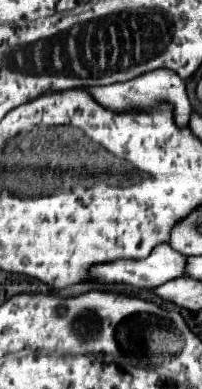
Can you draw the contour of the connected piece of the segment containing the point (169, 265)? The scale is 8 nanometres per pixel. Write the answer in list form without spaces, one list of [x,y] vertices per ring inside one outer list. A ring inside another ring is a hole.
[[[167,243],[157,245],[145,259],[117,259],[105,267],[93,267],[97,283],[127,283],[139,289],[153,289],[171,279],[183,277],[185,257]]]

